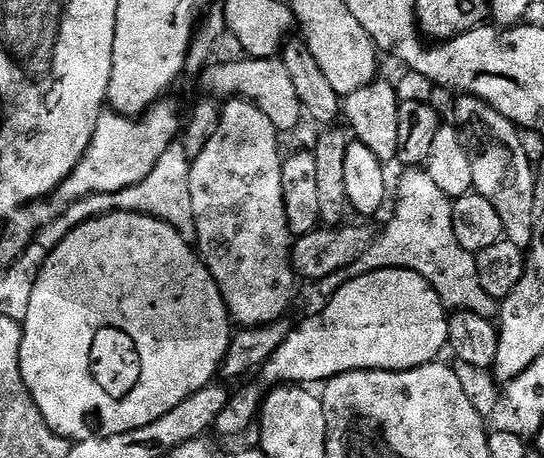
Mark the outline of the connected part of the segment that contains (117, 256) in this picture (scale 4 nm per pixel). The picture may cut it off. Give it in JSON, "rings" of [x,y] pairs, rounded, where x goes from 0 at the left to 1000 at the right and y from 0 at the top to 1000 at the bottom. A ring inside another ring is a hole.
{"rings":[[[202,463],[197,472],[156,485],[156,493],[142,493],[142,502],[134,502],[127,520],[112,528],[112,537],[88,550],[66,622],[61,624],[51,690],[40,701],[40,712],[39,825],[53,860],[61,860],[61,878],[68,878],[75,913],[83,913],[86,928],[125,965],[230,948],[289,921],[289,913],[311,904],[318,886],[333,886],[333,878],[362,860],[404,819],[428,731],[428,701],[406,633],[392,598],[384,598],[384,590],[373,579],[373,566],[366,561],[353,526],[318,502],[318,493],[250,463]]]}

